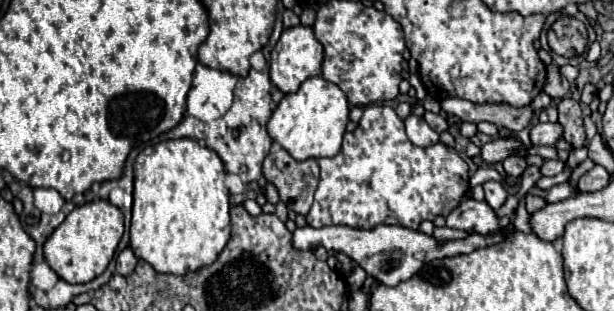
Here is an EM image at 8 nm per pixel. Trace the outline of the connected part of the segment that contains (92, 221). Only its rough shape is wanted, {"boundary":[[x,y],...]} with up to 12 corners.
{"boundary":[[96,199],[44,243],[68,283],[88,283],[114,257],[124,217]]}

